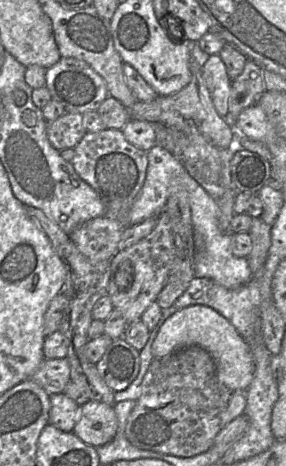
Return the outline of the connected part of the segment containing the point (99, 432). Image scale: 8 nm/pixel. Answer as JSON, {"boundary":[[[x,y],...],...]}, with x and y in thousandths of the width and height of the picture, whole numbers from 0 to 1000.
{"boundary":[[[308,861],[280,871],[255,929],[297,953],[343,959],[406,933],[413,903],[399,871]]]}

